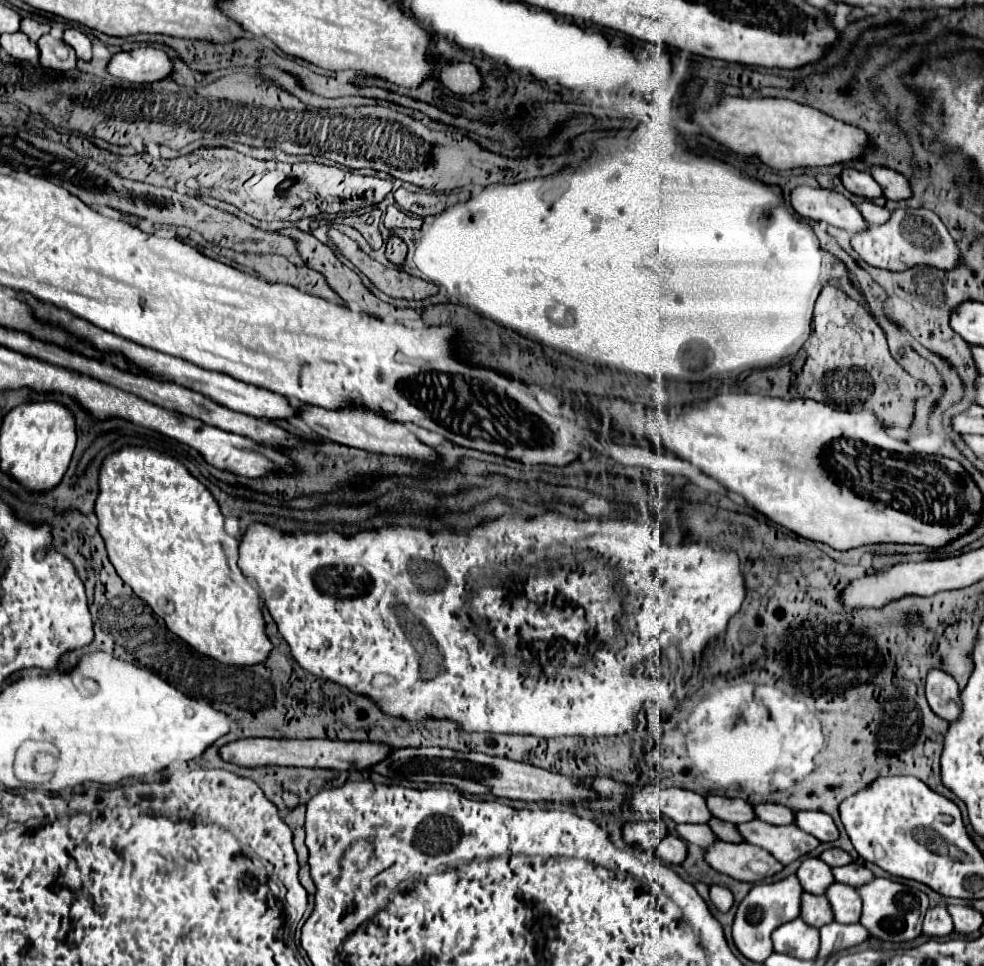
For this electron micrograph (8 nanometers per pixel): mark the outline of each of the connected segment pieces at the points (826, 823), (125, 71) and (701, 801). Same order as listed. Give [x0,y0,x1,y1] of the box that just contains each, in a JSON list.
[[796,811,838,841],[108,47,172,83],[656,788,712,823]]

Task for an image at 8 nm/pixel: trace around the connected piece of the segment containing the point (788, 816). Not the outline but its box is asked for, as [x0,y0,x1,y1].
[754,803,794,825]

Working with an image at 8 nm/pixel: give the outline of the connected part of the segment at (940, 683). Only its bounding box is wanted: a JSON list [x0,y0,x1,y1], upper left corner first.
[926,669,962,723]

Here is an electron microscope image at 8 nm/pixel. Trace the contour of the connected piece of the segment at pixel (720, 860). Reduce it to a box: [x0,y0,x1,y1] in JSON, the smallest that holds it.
[706,841,784,883]

